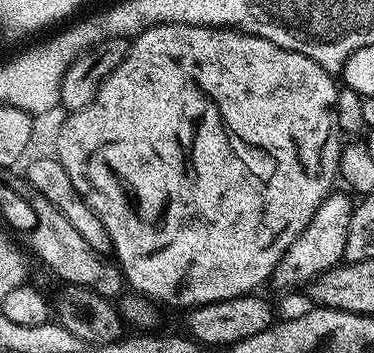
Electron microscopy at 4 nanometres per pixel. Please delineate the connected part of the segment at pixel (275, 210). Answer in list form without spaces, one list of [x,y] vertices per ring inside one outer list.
[[[156,24],[153,28],[145,28],[143,33],[134,37],[130,41],[127,49],[127,56],[121,62],[121,66],[117,66],[117,70],[113,70],[113,74],[109,74],[104,80],[103,85],[95,93],[93,99],[90,100],[81,110],[70,113],[66,118],[67,121],[59,128],[59,133],[55,136],[54,155],[61,162],[61,166],[65,166],[65,174],[69,174],[69,178],[73,182],[73,186],[77,186],[77,194],[81,194],[83,201],[101,219],[105,222],[105,230],[109,230],[109,238],[111,239],[111,247],[113,249],[114,259],[117,261],[118,267],[121,269],[126,283],[131,284],[136,293],[140,296],[146,296],[152,302],[163,304],[176,304],[184,310],[190,309],[192,306],[202,306],[212,304],[218,300],[228,300],[234,296],[246,296],[254,293],[258,284],[267,284],[270,281],[273,270],[277,266],[277,262],[281,262],[281,258],[285,254],[285,250],[289,250],[289,246],[301,234],[301,230],[305,230],[305,226],[313,218],[313,214],[317,210],[317,206],[321,206],[321,202],[326,196],[330,196],[333,191],[333,185],[337,180],[337,169],[339,166],[339,158],[337,155],[337,143],[335,144],[335,134],[337,135],[337,127],[335,122],[335,103],[337,102],[340,89],[335,86],[336,77],[317,64],[305,58],[303,54],[290,52],[269,42],[260,36],[249,36],[245,32],[238,30],[228,30],[226,28],[205,28],[201,24]]]

